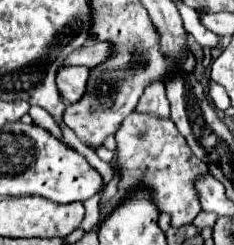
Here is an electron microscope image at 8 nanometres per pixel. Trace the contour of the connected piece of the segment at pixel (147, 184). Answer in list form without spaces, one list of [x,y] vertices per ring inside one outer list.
[[[133,112],[123,120],[121,128],[115,134],[117,140],[117,168],[121,174],[121,182],[117,184],[117,194],[99,204],[101,220],[105,220],[135,188],[147,188],[153,196],[159,212],[171,214],[171,226],[187,226],[201,212],[199,192],[195,190],[197,176],[209,174],[207,164],[195,158],[189,144],[183,140],[179,130],[171,120],[159,120],[157,116],[141,116]]]

